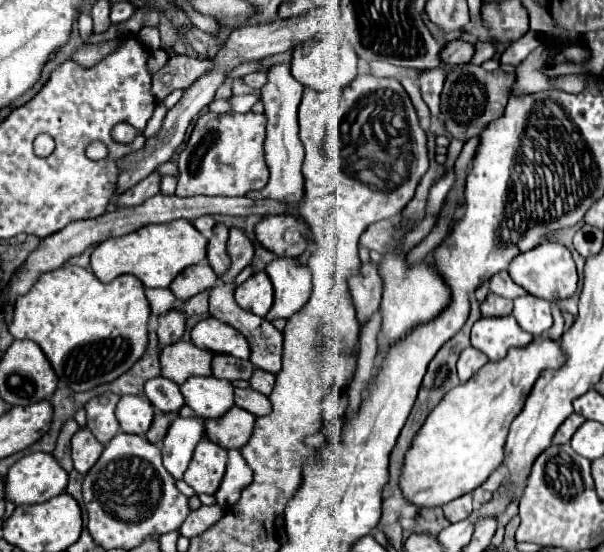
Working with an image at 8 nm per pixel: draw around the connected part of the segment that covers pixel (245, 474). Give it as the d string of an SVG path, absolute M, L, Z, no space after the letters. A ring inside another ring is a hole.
M229 448L227 454L229 454L227 472L225 472L225 478L223 478L217 494L215 494L217 504L219 504L221 508L233 506L233 504L239 500L243 488L249 486L251 480L253 480L253 472L251 472L251 468L245 464L245 458L241 456L241 450Z

